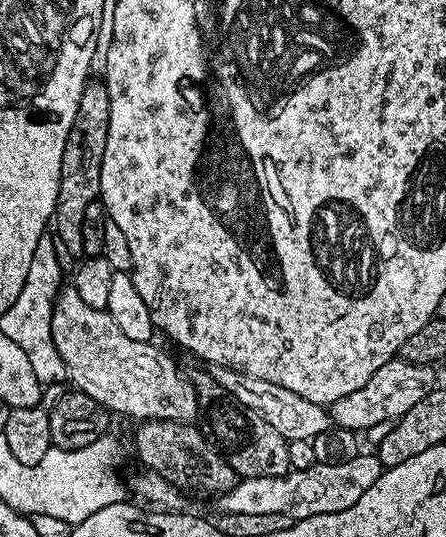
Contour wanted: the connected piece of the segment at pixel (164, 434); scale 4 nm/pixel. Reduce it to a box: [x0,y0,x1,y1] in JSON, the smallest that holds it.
[136,418,238,496]

